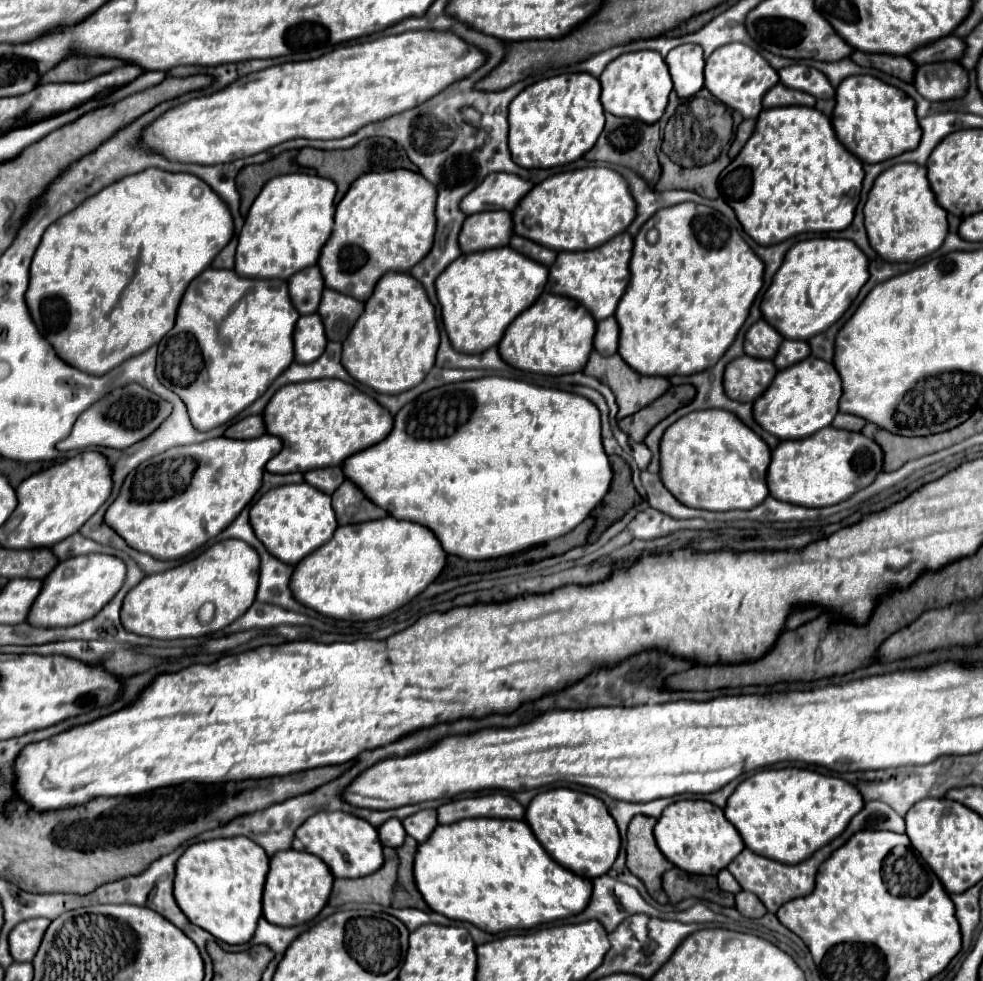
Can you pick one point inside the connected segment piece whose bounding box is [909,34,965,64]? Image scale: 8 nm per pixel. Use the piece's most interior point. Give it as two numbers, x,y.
948,48

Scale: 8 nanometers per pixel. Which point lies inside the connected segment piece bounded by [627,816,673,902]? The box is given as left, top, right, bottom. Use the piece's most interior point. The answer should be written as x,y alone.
645,861

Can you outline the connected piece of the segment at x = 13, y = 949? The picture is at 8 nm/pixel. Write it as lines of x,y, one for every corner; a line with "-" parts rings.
33,918
17,924
9,934
9,952
15,962
31,962
37,954
41,938
51,922
47,918

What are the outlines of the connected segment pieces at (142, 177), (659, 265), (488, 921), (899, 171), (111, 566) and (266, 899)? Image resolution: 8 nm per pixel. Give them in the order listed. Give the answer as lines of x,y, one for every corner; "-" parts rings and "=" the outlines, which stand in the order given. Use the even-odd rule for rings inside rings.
149,168
143,170
139,174
131,174
129,178
117,180
115,184
107,186
105,190
97,192
95,196
87,198
85,202
81,202
81,206
77,206
77,210
71,210
69,214
61,216
57,222
53,222
49,226
49,230
43,234
43,240
33,256
31,262
31,272
29,272
29,288
25,292
25,302
27,308
31,312
31,318
39,330
39,334
51,342
55,354
67,362
69,366
77,366
77,370
81,372
89,372
93,376
103,376
109,370
113,370
115,366
119,366
121,362
125,362
131,356
137,356
141,352
145,352
147,348
151,348
153,344
157,344
175,324
175,314
177,314
177,306
183,298
185,288
189,286
189,282
199,276
205,268
211,266
213,258
227,246
227,242
233,238
233,218
231,212
227,208
227,204
205,184
201,182
201,178
193,176
193,174
173,174
173,172
165,172
161,168
=
683,202
661,208
653,218
653,228
659,232
655,244
645,242
649,220
635,236
633,256
629,262
629,284
615,318
621,326
619,356
639,374
649,376
687,376
711,368
731,346
739,328
743,326
749,308
763,286
763,262
747,246
735,226
725,222
725,216
711,206
=
473,818
437,826
429,840
417,850
415,882
431,910
453,920
467,920
469,924
475,924
491,934
511,928
535,928
539,924
549,924
579,914
585,910
585,902
589,902
589,894
593,892
591,880
561,868
561,864
545,852
525,820
495,818
=
895,164
881,172
865,202
865,228
873,250
887,262
917,262
933,254
947,236
947,212
937,204
927,172
919,164
=
89,554
63,560
43,580
41,594
33,602
27,620
31,626
73,626
97,614
119,592
123,582
125,564
115,556
=
283,850
271,858
271,868
265,882
263,894
263,916
277,926
297,926
313,920
321,908
327,904
327,898
333,888
333,874
329,866
309,852

